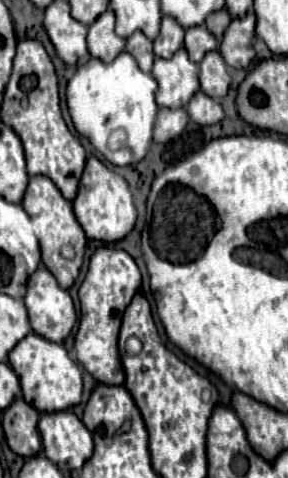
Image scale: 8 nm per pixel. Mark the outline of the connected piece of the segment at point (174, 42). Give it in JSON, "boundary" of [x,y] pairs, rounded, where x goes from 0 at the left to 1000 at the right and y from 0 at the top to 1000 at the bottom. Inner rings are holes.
{"boundary":[[[566,36],[559,48],[559,69],[538,82],[538,115],[545,119],[594,119],[615,103],[635,98],[635,56],[601,40],[601,36]]]}

